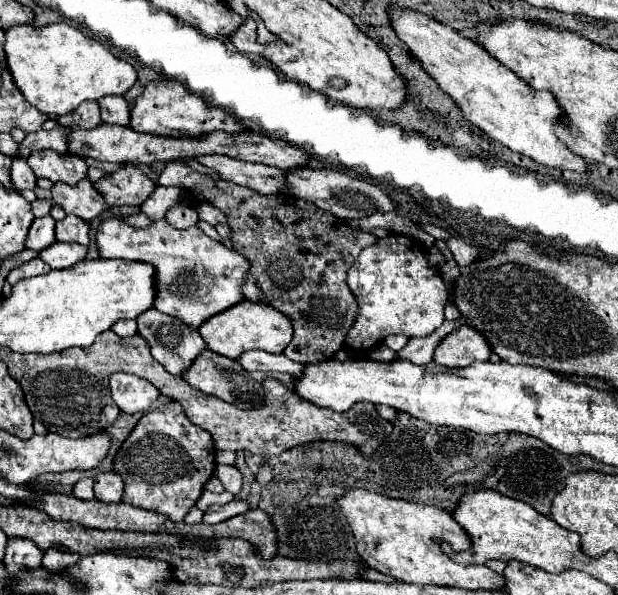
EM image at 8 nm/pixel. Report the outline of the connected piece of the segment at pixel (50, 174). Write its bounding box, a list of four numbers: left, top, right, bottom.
[27,149,87,185]

